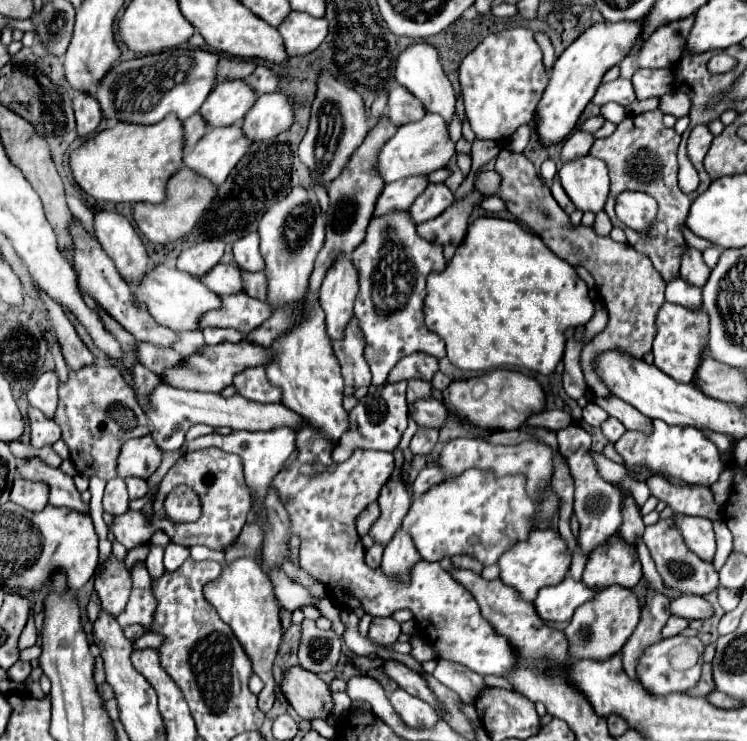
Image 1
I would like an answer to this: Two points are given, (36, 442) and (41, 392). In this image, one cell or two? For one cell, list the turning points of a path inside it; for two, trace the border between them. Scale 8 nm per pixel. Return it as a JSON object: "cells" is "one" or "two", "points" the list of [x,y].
{"cells":"two","points":[[30,405],[34,406],[35,408],[38,408],[41,412],[43,412],[45,416],[52,418]]}

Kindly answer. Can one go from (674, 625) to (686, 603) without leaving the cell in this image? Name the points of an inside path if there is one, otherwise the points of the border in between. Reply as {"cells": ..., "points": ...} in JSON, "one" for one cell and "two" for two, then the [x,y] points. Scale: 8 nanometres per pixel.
{"cells":"two","points":[[672,615],[680,616],[681,618],[686,618],[689,621]]}

